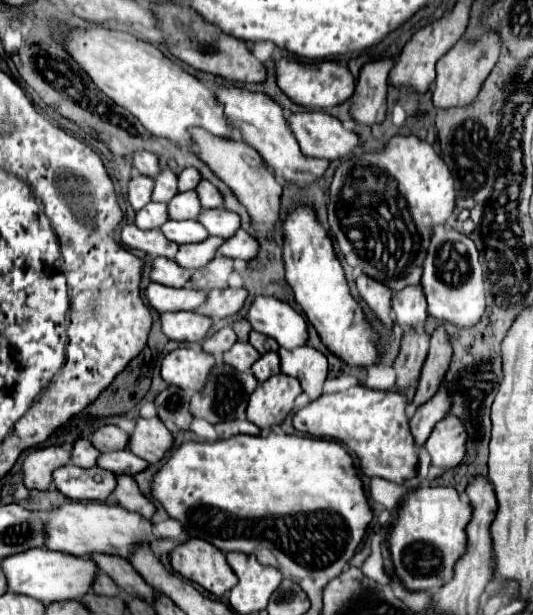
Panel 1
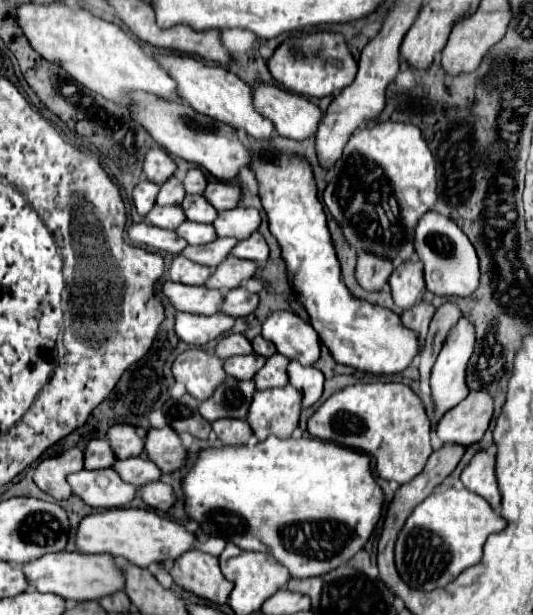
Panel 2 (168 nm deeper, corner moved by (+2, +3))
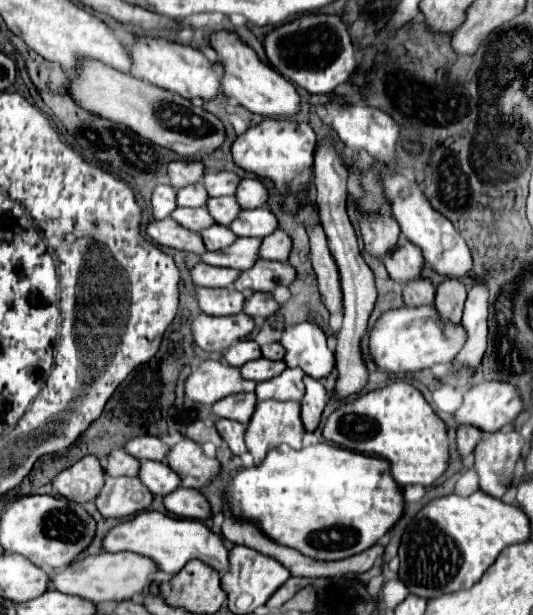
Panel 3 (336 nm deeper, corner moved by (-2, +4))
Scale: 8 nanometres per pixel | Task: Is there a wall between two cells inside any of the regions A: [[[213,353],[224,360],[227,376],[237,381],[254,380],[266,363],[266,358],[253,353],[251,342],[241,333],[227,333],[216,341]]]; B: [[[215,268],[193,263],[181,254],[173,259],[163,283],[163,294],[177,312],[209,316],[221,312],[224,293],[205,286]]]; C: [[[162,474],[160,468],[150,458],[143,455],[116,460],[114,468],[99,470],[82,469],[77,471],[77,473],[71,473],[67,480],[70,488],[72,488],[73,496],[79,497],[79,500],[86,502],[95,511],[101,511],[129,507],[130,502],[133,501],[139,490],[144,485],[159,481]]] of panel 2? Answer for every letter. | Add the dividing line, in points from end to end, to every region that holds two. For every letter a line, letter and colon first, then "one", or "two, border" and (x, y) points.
A: two, border (252, 353), (229, 356), (224, 360)
B: two, border (167, 279), (186, 284), (204, 286)
C: two, border (113, 468), (126, 482), (134, 485), (138, 490)

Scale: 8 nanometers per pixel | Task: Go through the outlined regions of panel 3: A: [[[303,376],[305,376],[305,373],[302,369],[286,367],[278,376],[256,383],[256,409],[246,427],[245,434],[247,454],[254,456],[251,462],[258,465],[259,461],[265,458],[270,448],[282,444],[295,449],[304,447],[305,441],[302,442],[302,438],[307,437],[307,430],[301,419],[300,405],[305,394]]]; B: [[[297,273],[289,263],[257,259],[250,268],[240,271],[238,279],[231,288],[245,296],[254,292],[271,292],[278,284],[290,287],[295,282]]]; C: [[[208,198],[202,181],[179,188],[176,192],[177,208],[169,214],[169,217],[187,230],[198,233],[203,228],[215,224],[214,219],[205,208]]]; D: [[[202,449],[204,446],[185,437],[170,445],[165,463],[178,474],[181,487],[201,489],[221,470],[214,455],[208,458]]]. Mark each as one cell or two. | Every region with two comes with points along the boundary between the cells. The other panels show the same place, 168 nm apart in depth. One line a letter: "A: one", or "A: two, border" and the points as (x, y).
A: two, border (257, 401), (272, 398), (281, 400), (291, 399), (299, 402)
B: one
C: two, border (177, 207), (191, 206), (204, 207)
D: one

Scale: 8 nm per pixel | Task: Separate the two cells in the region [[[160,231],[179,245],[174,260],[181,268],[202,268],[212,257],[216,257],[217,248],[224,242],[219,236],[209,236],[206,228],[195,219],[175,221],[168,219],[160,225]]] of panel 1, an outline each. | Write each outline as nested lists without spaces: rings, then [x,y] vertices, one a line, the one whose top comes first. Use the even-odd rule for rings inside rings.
[[[168,219],[167,222],[160,225],[160,231],[178,245],[198,243],[209,235],[206,228],[195,219],[175,221]]]
[[[207,236],[198,243],[179,245],[178,253],[174,260],[181,268],[202,268],[212,257],[216,257],[217,248],[224,242],[219,236]]]

